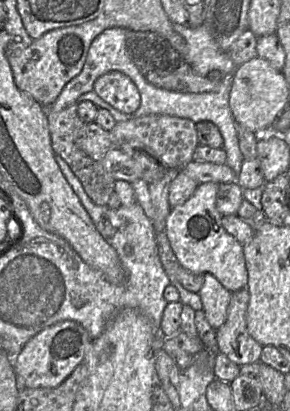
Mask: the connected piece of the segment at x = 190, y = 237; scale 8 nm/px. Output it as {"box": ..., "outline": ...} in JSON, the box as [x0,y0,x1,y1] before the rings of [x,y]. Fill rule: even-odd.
{"box":[165,182,248,293],"outline":[[[214,182],[199,184],[186,202],[171,209],[165,233],[182,267],[196,274],[210,273],[232,293],[246,287],[248,272],[243,245],[225,230],[216,209],[218,188],[219,184]]]}

